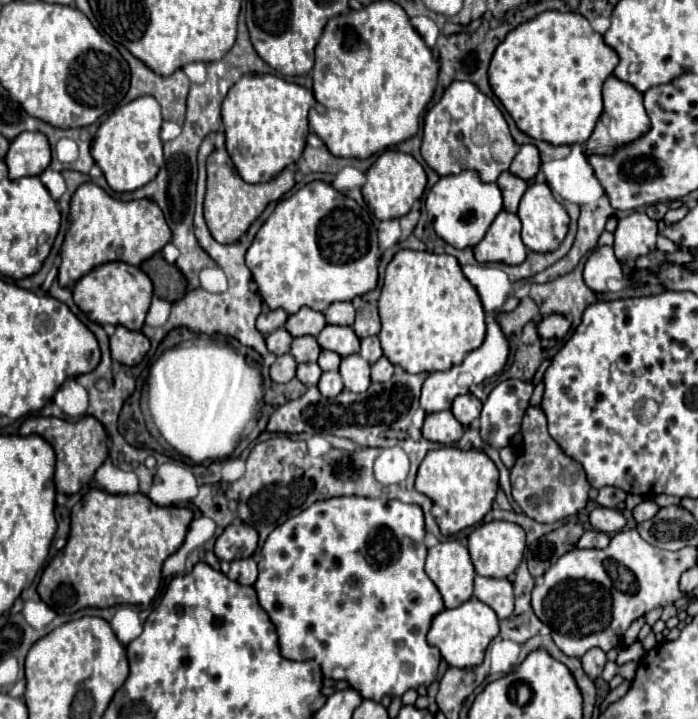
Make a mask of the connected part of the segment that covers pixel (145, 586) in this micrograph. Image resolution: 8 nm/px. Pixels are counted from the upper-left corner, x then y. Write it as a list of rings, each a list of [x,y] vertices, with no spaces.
[[[91,489],[71,511],[71,533],[67,545],[49,561],[37,593],[57,613],[77,613],[85,607],[113,607],[121,603],[148,607],[159,592],[163,561],[173,555],[187,535],[193,511],[189,507],[159,507],[147,495],[111,495]]]

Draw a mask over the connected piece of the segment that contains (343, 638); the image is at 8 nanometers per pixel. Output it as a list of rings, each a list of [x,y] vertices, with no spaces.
[[[333,497],[333,499],[317,501],[315,505],[307,507],[299,515],[287,519],[283,525],[275,527],[273,533],[267,537],[263,549],[261,549],[263,559],[259,561],[259,579],[255,581],[253,587],[257,591],[259,603],[269,613],[271,621],[275,621],[283,657],[293,659],[293,661],[315,659],[315,661],[319,661],[325,677],[337,679],[337,681],[345,679],[365,699],[373,699],[373,701],[381,701],[383,695],[403,695],[407,689],[417,689],[419,685],[431,685],[433,683],[433,669],[435,669],[435,675],[437,675],[441,653],[439,653],[437,647],[431,647],[427,643],[427,631],[431,627],[433,617],[437,613],[441,613],[445,607],[443,607],[443,597],[441,597],[439,589],[435,587],[435,583],[425,573],[427,547],[423,543],[423,537],[425,537],[423,509],[419,505],[411,505],[411,503],[403,503],[403,501],[393,501],[393,499],[387,499],[387,497],[379,497],[379,499]]]

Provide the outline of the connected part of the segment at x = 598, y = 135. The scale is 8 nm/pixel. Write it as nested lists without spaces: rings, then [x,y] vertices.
[[[615,75],[607,77],[603,85],[603,101],[605,109],[597,121],[593,135],[587,141],[585,151],[603,149],[603,153],[607,153],[607,149],[615,149],[615,145],[623,145],[623,141],[635,141],[635,137],[641,137],[649,129],[649,117],[643,109],[643,93],[639,93],[633,85],[617,79]]]

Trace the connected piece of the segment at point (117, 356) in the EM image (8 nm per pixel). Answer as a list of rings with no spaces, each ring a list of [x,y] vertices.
[[[119,325],[111,337],[111,357],[123,365],[137,365],[149,351],[151,343],[141,331],[129,331]]]

